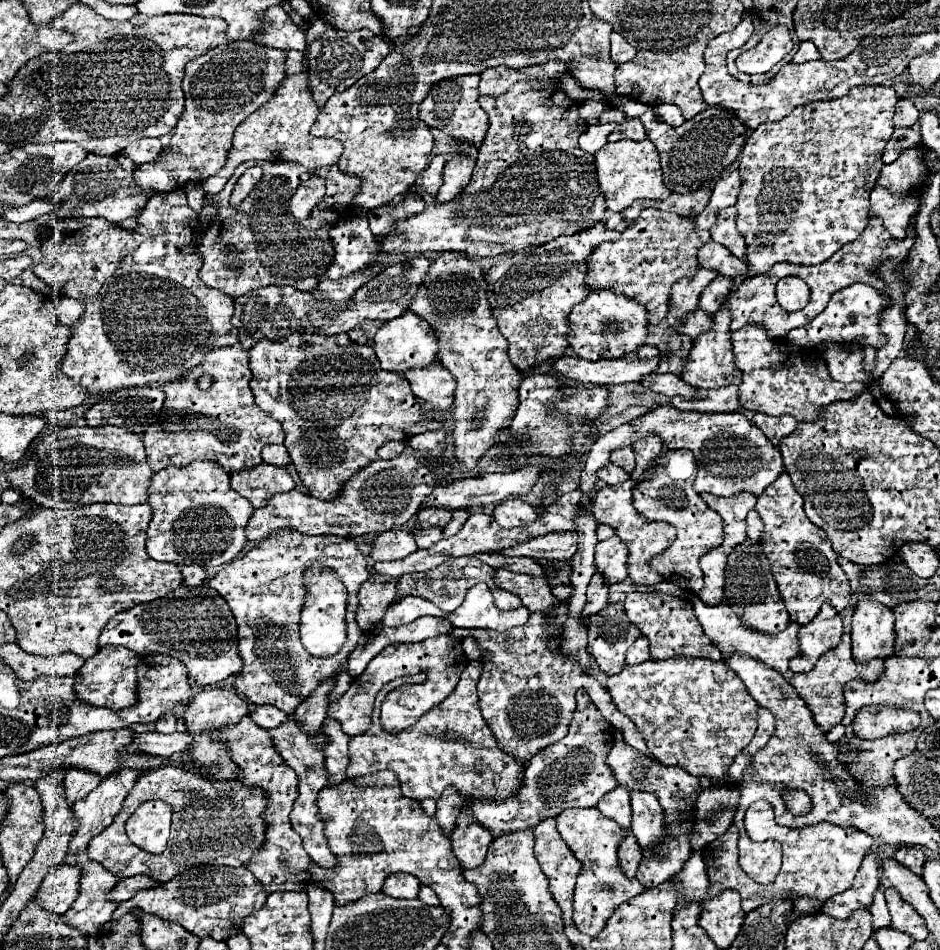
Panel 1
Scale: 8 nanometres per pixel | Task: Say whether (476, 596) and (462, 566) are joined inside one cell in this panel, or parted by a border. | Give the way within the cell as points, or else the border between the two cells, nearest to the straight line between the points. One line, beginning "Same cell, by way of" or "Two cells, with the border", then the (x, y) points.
Two cells, with the border (454, 613), (460, 607), (461, 601), (465, 600), (467, 591), (479, 583), (486, 584), (486, 588), (492, 593), (495, 605), (501, 609)

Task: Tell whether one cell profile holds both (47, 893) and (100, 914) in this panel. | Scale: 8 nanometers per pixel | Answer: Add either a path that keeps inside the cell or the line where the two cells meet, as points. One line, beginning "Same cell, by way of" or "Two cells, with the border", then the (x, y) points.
Two cells, with the border (61, 916), (67, 912), (67, 909), (71, 907), (76, 896), (79, 894), (80, 877), (79, 868), (67, 865), (67, 862), (64, 862)

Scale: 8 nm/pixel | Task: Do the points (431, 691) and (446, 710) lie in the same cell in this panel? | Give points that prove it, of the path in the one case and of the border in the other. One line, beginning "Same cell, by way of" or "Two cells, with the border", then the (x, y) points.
Two cells, with the border (395, 733), (411, 727), (427, 711), (430, 711), (433, 707), (439, 705), (443, 699), (449, 697), (459, 684), (461, 673), (463, 673), (469, 661)

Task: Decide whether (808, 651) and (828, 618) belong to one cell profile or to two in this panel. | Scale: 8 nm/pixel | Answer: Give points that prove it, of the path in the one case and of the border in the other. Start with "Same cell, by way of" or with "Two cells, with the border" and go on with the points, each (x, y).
Same cell, by way of (818, 635)

